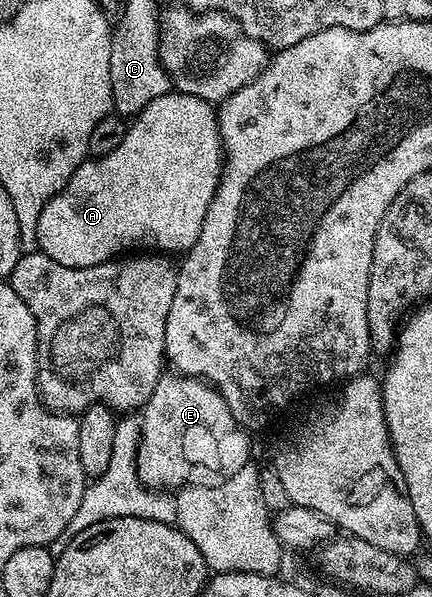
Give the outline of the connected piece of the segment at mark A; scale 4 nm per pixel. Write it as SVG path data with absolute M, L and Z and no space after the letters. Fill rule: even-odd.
M171 89L168 93L156 97L156 101L152 101L136 116L126 128L124 141L120 141L120 145L116 145L116 149L112 149L112 153L87 157L76 169L76 173L72 173L72 177L66 182L64 189L57 191L48 201L48 205L44 205L36 231L36 237L38 238L37 250L48 257L52 257L52 261L56 261L65 267L100 265L101 263L117 260L127 253L137 252L139 249L146 253L174 253L170 251L185 253L189 251L192 245L196 245L196 237L200 237L200 229L204 217L208 213L208 205L212 205L212 197L222 179L223 166L222 138L218 132L218 113L215 104L204 101L200 97L192 97L183 91Z

